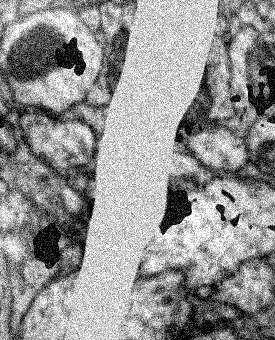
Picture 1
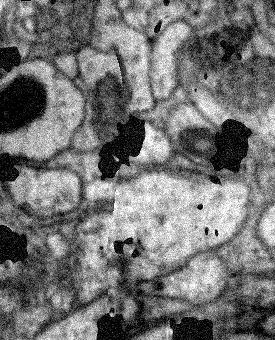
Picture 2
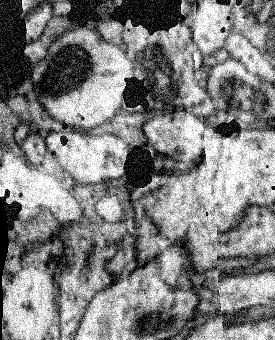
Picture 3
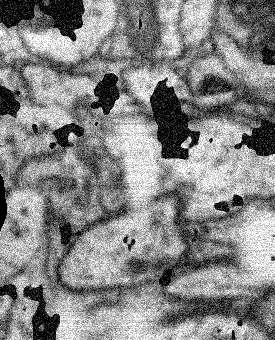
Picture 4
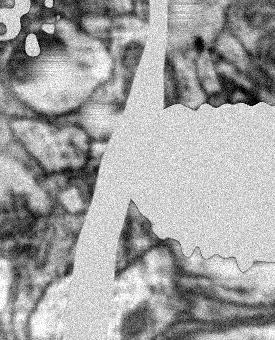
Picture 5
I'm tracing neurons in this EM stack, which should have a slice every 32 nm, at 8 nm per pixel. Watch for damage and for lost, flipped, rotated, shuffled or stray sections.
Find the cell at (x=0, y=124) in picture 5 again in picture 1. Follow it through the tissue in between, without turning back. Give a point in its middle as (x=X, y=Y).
(x=3, y=134)

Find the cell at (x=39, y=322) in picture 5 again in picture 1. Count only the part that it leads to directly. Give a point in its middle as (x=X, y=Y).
(x=131, y=320)

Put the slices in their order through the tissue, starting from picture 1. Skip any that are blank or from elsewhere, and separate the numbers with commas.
1, 2, 4, 3, 5

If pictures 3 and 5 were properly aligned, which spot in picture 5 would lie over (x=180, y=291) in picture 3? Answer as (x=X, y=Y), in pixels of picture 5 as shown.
(x=161, y=293)

